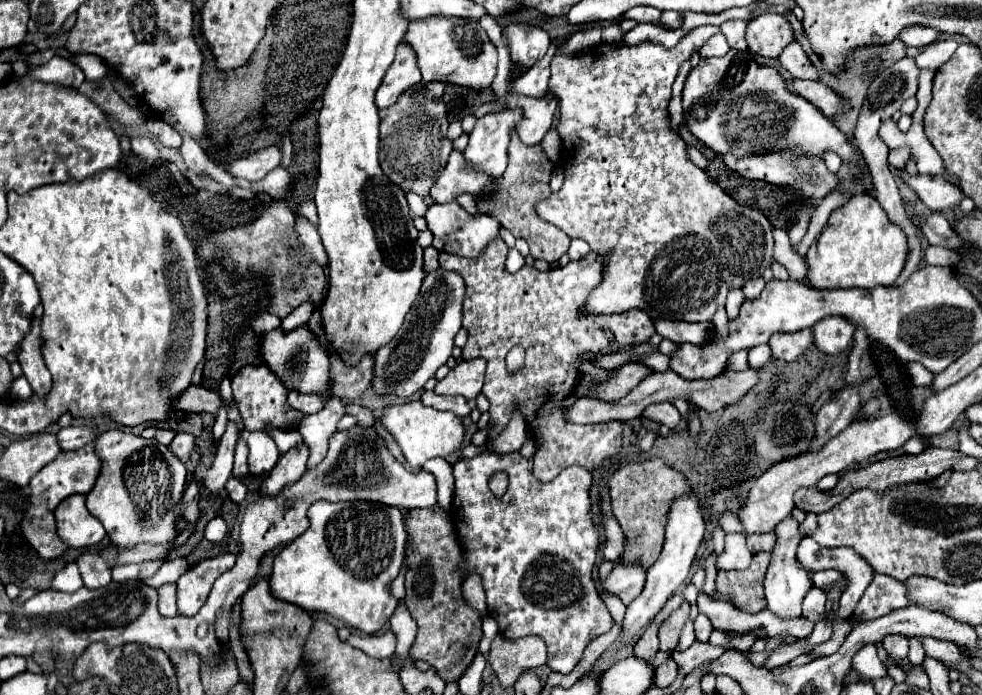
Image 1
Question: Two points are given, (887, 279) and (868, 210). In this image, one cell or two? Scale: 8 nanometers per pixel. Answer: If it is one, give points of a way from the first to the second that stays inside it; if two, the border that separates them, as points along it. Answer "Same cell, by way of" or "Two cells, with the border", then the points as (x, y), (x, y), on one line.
Same cell, by way of (865, 244)

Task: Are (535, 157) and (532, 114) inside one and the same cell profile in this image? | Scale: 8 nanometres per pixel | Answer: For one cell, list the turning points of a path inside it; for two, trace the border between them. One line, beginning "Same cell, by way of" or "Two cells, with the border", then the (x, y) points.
Two cells, with the border (515, 131), (519, 134), (521, 141), (525, 143), (525, 145), (536, 145), (537, 143), (542, 142)

